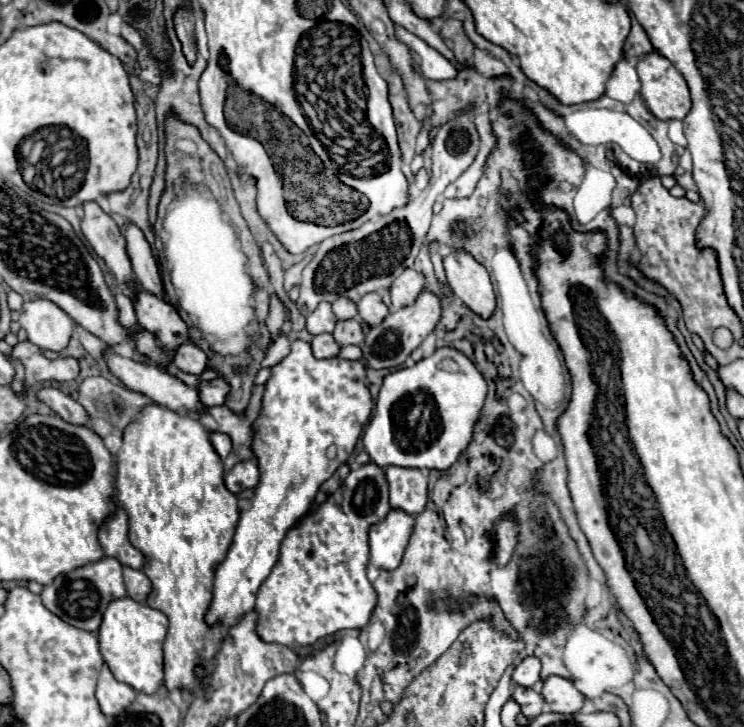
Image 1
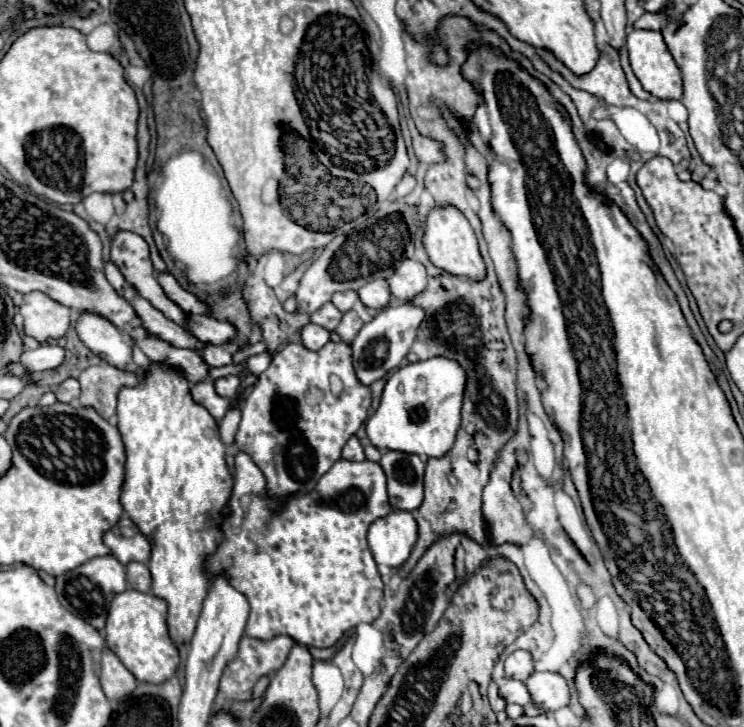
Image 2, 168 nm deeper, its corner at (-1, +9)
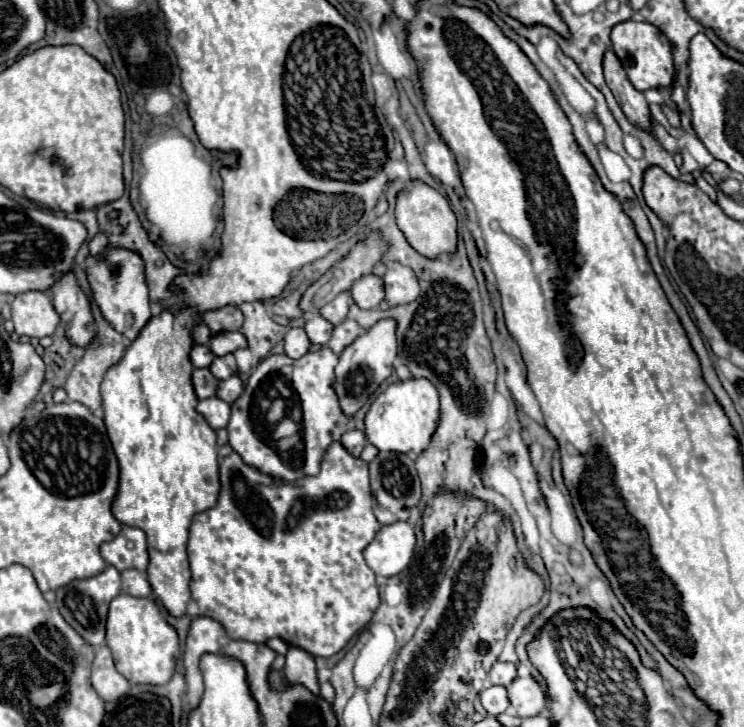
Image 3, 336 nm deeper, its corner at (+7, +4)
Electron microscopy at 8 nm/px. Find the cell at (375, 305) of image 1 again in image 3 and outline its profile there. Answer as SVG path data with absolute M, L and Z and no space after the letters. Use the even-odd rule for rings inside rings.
M374 274L362 276L352 286L352 298L360 308L378 308L378 304L384 300L382 278L374 276Z

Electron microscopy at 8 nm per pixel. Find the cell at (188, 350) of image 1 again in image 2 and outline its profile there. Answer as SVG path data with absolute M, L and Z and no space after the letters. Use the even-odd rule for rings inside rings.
M206 343L206 345L200 349L200 355L202 355L204 363L210 365L210 367L222 367L222 365L230 365L230 363L232 363L232 353L228 351L226 345Z

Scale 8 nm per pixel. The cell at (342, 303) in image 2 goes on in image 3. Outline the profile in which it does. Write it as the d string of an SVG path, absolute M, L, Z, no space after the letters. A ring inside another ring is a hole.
M342 292L342 294L338 294L332 302L324 304L324 306L318 310L318 314L320 314L322 318L326 318L332 326L336 326L336 324L340 324L340 322L346 320L348 308L350 308L350 296L348 296L346 292Z

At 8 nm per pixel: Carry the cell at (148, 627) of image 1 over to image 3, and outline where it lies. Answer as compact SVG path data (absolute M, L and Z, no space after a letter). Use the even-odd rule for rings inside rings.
M118 594L110 602L106 644L116 660L116 670L130 684L166 684L172 678L176 658L180 656L178 632L168 624L158 604L150 598L136 598L128 594Z

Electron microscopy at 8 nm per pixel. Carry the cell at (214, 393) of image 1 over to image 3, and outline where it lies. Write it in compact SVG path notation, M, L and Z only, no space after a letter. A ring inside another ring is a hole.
M234 374L234 376L230 376L228 380L222 380L222 382L220 382L216 396L218 396L218 398L222 398L224 402L232 404L232 402L242 394L242 390L244 390L242 380L240 380L240 376L238 376L238 374Z

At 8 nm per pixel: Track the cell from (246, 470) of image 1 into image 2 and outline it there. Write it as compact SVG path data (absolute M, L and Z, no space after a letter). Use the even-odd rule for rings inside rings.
M244 451L236 455L234 467L234 493L226 507L230 515L222 525L226 539L216 555L208 557L206 569L210 575L226 571L230 583L248 597L250 617L246 623L246 635L256 639L288 635L306 647L330 647L358 623L372 623L380 615L384 583L368 547L366 533L372 521L392 511L386 495L386 475L380 463L368 459L360 463L344 459L336 461L314 491L288 499L280 513L272 511L276 501L266 497L266 479Z

